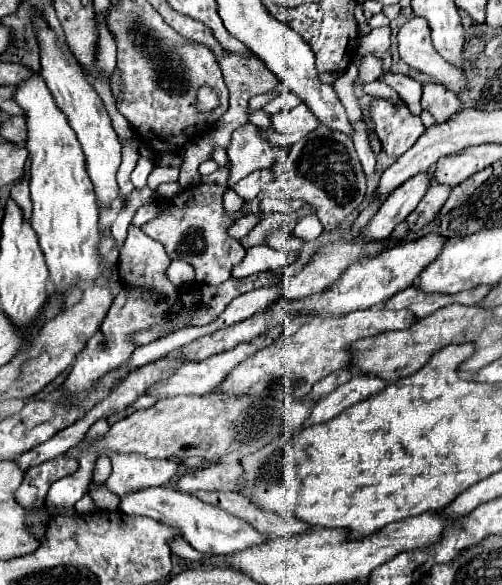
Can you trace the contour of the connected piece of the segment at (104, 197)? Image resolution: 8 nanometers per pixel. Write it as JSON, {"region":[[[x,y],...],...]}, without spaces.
{"region":[[[35,18],[35,28],[37,28],[39,46],[41,46],[41,76],[47,84],[47,88],[51,90],[51,96],[55,98],[57,108],[65,114],[69,126],[77,134],[77,140],[85,154],[87,174],[95,186],[99,212],[103,212],[119,198],[119,186],[117,186],[115,174],[121,164],[121,142],[111,126],[111,118],[109,118],[103,102],[101,102],[99,94],[93,90],[87,74],[81,70],[81,66],[77,62],[69,62],[65,58],[65,54],[61,52],[57,34],[41,18]]]}

